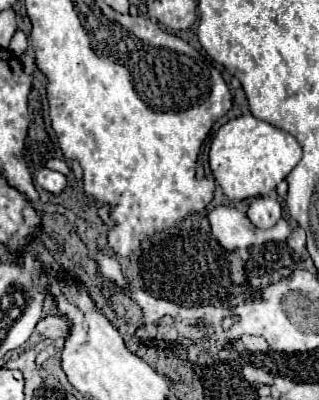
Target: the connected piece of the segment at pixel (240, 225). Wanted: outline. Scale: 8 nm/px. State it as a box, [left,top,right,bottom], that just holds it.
[208,205,290,251]

